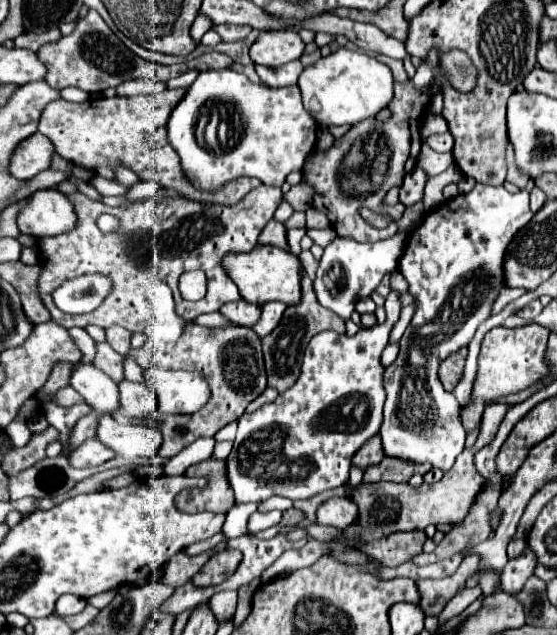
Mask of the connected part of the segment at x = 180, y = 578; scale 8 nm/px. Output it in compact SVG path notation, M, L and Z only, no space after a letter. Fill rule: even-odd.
M216 550L198 554L198 556L188 556L188 554L184 554L184 552L180 552L178 556L172 556L172 558L168 560L168 564L164 566L162 582L164 582L164 584L170 584L170 586L174 586L174 588L190 582L192 576L194 576L214 554L216 554Z

